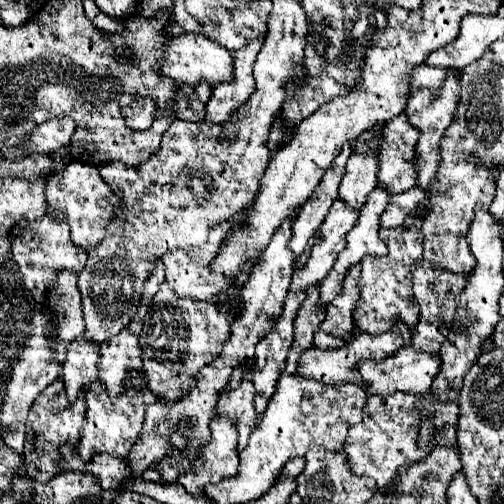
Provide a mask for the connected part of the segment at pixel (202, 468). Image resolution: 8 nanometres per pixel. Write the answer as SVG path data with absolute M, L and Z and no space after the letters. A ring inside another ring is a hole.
M215 416L211 422L211 440L201 448L197 462L189 474L181 474L179 482L195 498L207 498L205 486L237 476L237 430L231 420Z

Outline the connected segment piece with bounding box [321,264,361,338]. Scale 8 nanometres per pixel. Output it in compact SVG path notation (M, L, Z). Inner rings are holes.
M359 264L353 266L345 276L343 292L327 306L325 320L321 322L321 330L327 334L347 336L355 328L353 308L359 302Z

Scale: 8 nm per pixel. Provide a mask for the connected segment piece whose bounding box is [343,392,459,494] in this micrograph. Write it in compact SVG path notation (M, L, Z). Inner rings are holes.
M395 392L389 396L369 396L363 408L363 422L355 424L349 430L349 436L343 444L351 472L357 476L371 476L377 482L379 494L387 494L389 490L395 492L393 484L399 480L401 466L423 460L429 454L429 450L417 446L421 414L435 416L437 426L455 424L459 416L459 406L453 402L447 404L437 402L429 392L419 396L403 394L403 392Z

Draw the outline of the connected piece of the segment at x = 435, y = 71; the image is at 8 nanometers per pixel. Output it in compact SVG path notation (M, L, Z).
M419 64L417 68L413 68L413 74L411 74L411 92L421 90L421 88L437 90L447 80L447 76L461 78L461 72L453 70L453 68L449 70L449 68L435 68L435 66Z

